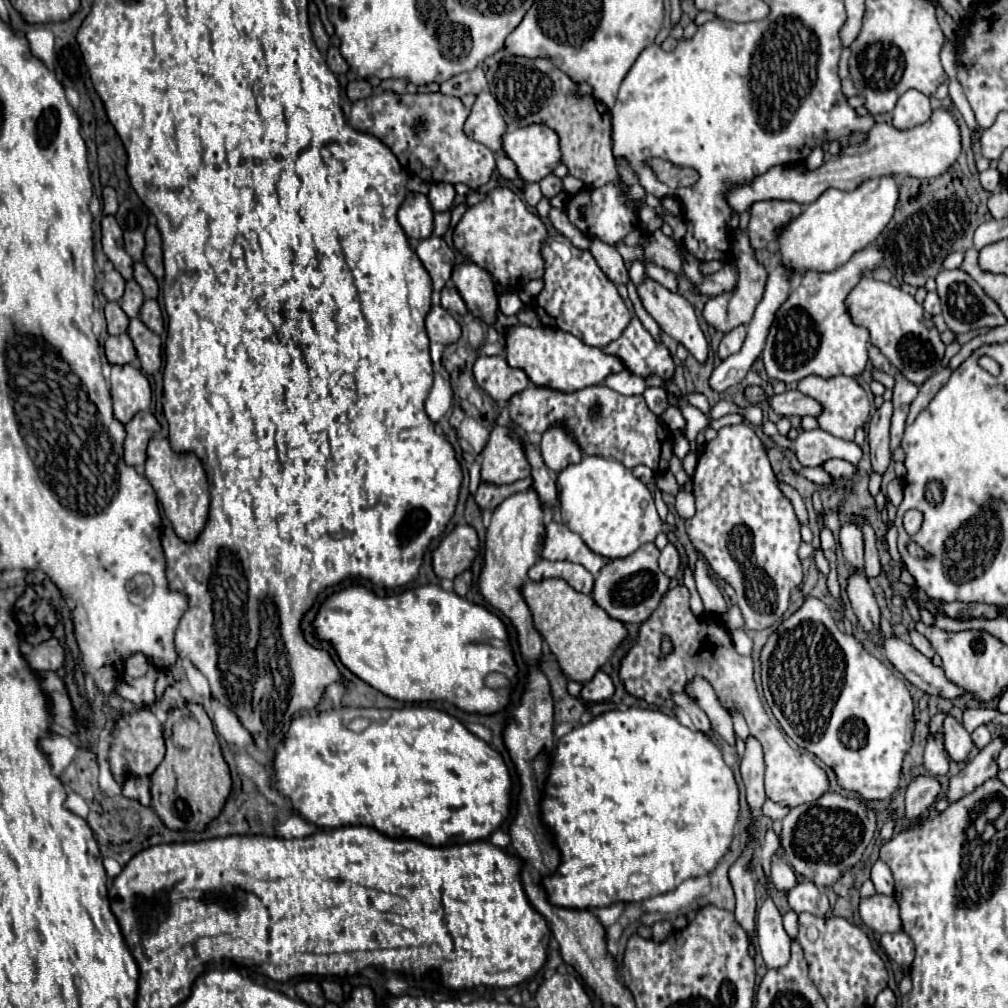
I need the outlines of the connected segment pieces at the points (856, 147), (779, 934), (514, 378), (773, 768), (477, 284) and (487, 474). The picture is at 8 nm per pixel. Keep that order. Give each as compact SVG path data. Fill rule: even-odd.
M937 109L931 119L919 127L913 127L911 131L899 131L891 127L889 123L877 123L867 137L853 135L847 149L841 149L839 155L831 157L827 163L823 163L815 171L799 169L799 165L777 165L771 167L771 171L759 175L753 179L751 185L735 187L727 201L731 209L737 213L747 211L757 201L769 201L769 199L787 199L801 205L813 203L823 191L829 187L851 191L859 183L883 175L913 175L919 179L939 177L947 171L951 163L959 157L961 151L961 135L955 119L945 109Z
M769 897L757 913L757 941L769 969L783 967L789 961L791 939L783 929L783 917L779 909Z
M479 355L473 367L475 381L483 391L487 391L495 401L509 401L515 393L527 389L529 379L521 369L509 367L505 357Z
M685 585L669 589L651 617L641 623L633 645L619 663L619 679L623 681L625 691L659 709L673 709L673 693L685 693L685 687L695 677L707 679L715 689L721 705L727 711L739 711L745 717L751 735L761 743L765 755L767 797L773 803L789 809L819 799L827 791L827 777L809 755L793 751L781 729L769 721L755 687L753 659L735 651L729 629L725 625L715 623L711 617L695 615L689 607L689 597L691 595ZM663 637L669 637L673 643L673 649L667 655L661 651Z
M471 261L461 263L453 269L451 281L475 317L483 319L487 325L495 323L497 293L491 275L483 267Z
M495 425L481 451L481 483L509 485L529 477L529 463L519 441L509 437L509 429Z

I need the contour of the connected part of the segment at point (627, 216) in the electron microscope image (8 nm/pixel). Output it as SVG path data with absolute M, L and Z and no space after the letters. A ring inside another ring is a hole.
M617 157L617 171L619 171L619 183L607 183L597 189L587 189L571 195L565 203L565 213L569 217L569 223L579 229L583 235L591 239L599 239L611 247L617 247L625 243L625 237L637 229L639 225L639 203L645 199L645 189L639 183L637 173L629 167L629 161L623 157Z

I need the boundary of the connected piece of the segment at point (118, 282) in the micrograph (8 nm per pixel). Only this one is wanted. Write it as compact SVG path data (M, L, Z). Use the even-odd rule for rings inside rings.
M109 271L105 273L103 279L103 295L107 297L107 301L119 301L125 289L125 281L117 271Z

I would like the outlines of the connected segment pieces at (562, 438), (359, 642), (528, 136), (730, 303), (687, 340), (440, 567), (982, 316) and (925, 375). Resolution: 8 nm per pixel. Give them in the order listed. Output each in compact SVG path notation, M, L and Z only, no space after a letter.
M551 427L543 433L541 455L545 465L555 473L581 461L581 449L563 427Z
M349 585L337 593L331 593L319 607L313 619L313 631L319 641L333 645L339 661L361 681L403 703L415 701L449 701L467 713L495 713L505 707L507 697L493 689L483 687L483 677L491 671L505 673L515 683L518 667L515 667L510 648L473 645L475 639L505 639L503 621L481 605L469 603L453 591L443 591L439 585L419 585L401 593L385 597L375 595L363 585Z
M543 125L507 131L501 139L505 155L515 163L525 185L539 183L559 163L559 137Z
M739 227L733 231L733 255L735 255L735 263L739 269L737 287L731 293L723 293L723 295L709 299L705 303L705 309L703 309L703 317L707 319L707 323L713 325L717 331L723 331L723 333L729 333L731 329L735 329L739 325L747 325L753 319L755 307L763 297L763 289L765 289L765 281L767 281L765 267L755 257L755 249L751 247L747 233L741 231Z
M645 279L645 283L641 287L637 287L637 293L639 293L641 301L643 301L645 311L659 323L659 327L667 335L671 335L677 343L681 343L699 363L707 363L709 361L709 339L701 331L699 321L697 321L697 315L695 315L691 303L685 297L681 297L679 293L667 291L665 287L661 287L659 283L655 283L651 279Z
M455 525L449 535L433 549L433 571L439 579L455 579L471 567L477 555L477 533L469 525Z
M943 269L935 281L937 281L937 293L941 297L941 305L943 305L945 323L953 333L969 333L973 329L995 329L1007 323L1007 317L1003 315L999 305L965 271Z
M865 275L847 297L847 311L855 325L869 329L871 343L877 345L891 365L913 385L921 387L935 371L941 369L945 355L941 333L933 319L923 311L923 305L919 305L907 291Z

